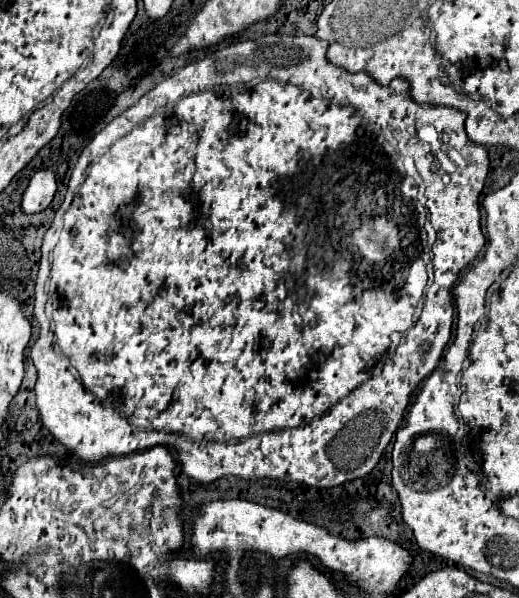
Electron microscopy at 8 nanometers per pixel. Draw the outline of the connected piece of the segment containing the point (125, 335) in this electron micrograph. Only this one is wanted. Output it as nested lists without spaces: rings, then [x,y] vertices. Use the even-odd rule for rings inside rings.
[[[267,34],[267,36],[259,38],[259,40],[247,40],[247,42],[237,42],[237,44],[219,48],[219,50],[207,54],[203,60],[193,62],[193,64],[181,68],[177,74],[173,74],[171,78],[167,78],[167,80],[163,80],[161,84],[157,84],[157,86],[155,86],[151,92],[147,92],[135,106],[131,106],[131,108],[125,110],[121,116],[117,116],[111,124],[107,124],[107,126],[89,142],[89,146],[83,148],[77,166],[70,172],[68,189],[64,201],[56,211],[53,222],[43,238],[44,241],[41,246],[41,258],[35,285],[35,318],[37,318],[39,324],[41,324],[41,334],[39,334],[37,342],[31,346],[31,352],[29,352],[33,364],[35,364],[37,372],[39,372],[39,378],[37,378],[37,384],[35,384],[35,406],[37,406],[37,410],[39,410],[41,422],[43,422],[43,426],[55,436],[57,442],[61,442],[65,448],[69,448],[71,452],[75,452],[81,460],[85,460],[85,462],[99,462],[99,460],[103,460],[103,458],[127,456],[127,454],[141,452],[141,450],[147,450],[147,448],[157,446],[157,444],[163,444],[163,446],[173,446],[173,448],[177,450],[177,456],[179,456],[183,474],[187,474],[189,478],[199,480],[199,482],[203,482],[203,484],[209,484],[209,482],[213,482],[213,480],[217,480],[217,478],[223,478],[223,476],[239,476],[239,478],[247,478],[247,480],[255,480],[255,478],[291,480],[291,482],[303,482],[303,484],[319,486],[319,488],[341,486],[341,484],[351,482],[351,480],[355,480],[355,478],[367,476],[367,474],[377,466],[377,462],[379,462],[383,450],[387,448],[387,444],[391,442],[391,438],[395,436],[395,432],[401,428],[401,422],[403,422],[403,418],[405,418],[405,410],[407,410],[407,406],[409,406],[411,394],[417,390],[417,386],[421,384],[421,380],[425,380],[425,378],[435,370],[435,366],[439,364],[441,354],[443,354],[443,348],[447,346],[447,342],[449,342],[449,338],[451,338],[451,326],[453,326],[453,314],[455,314],[455,306],[453,306],[453,288],[455,288],[455,284],[459,282],[461,270],[463,270],[465,266],[469,266],[469,264],[479,256],[481,248],[485,246],[485,236],[483,236],[481,224],[479,224],[479,220],[481,220],[481,216],[479,216],[479,194],[481,194],[481,190],[483,190],[483,186],[485,186],[485,178],[487,178],[487,172],[489,172],[487,150],[485,150],[483,146],[475,146],[475,144],[471,144],[471,142],[467,144],[467,134],[465,134],[465,128],[463,128],[465,114],[461,114],[461,112],[457,112],[457,110],[453,110],[453,108],[445,108],[445,106],[441,108],[441,106],[423,106],[423,104],[415,104],[413,100],[409,100],[407,84],[401,82],[401,80],[393,80],[387,88],[381,88],[379,84],[375,84],[373,80],[369,80],[369,78],[367,78],[365,74],[361,74],[361,72],[349,74],[349,72],[345,72],[345,70],[341,70],[341,68],[333,68],[333,66],[325,60],[325,48],[327,48],[327,44],[325,44],[323,40],[313,38],[313,36],[281,36],[281,34]],[[425,230],[428,232],[435,231],[435,234],[437,234],[437,242],[433,244],[431,250],[429,250],[429,244],[427,244],[427,232],[425,232]],[[297,274],[299,274],[299,276],[301,276],[301,274],[321,274],[321,282],[319,282],[319,284],[313,284],[313,286],[311,286],[311,284],[307,286],[307,282],[305,282],[305,286],[303,286],[303,290],[301,290],[301,286],[295,286]],[[47,294],[49,294],[49,300],[51,300],[51,304],[53,304],[55,340],[57,340],[57,344],[59,344],[61,350],[57,348],[57,344],[53,344],[53,332],[49,332],[49,320],[45,318]],[[61,352],[63,352],[65,356],[69,356],[71,364],[79,370],[81,380],[77,378],[77,374],[75,374],[75,370],[71,368],[69,360],[67,360],[65,356],[61,356]],[[81,382],[83,382],[97,398],[107,400],[109,404],[113,404],[113,408],[101,404]]]

